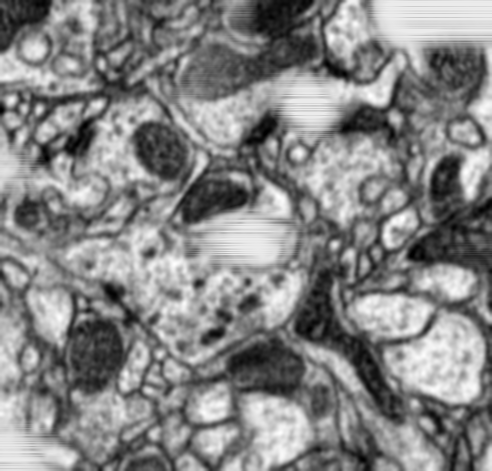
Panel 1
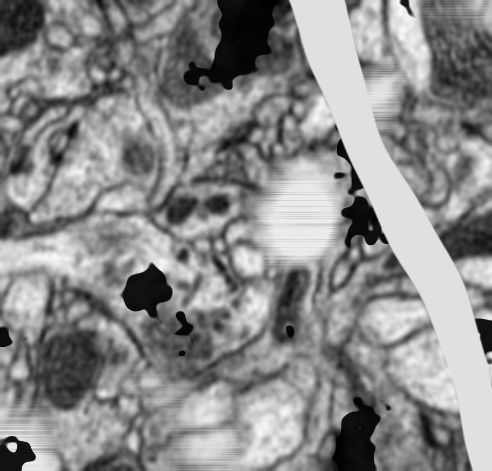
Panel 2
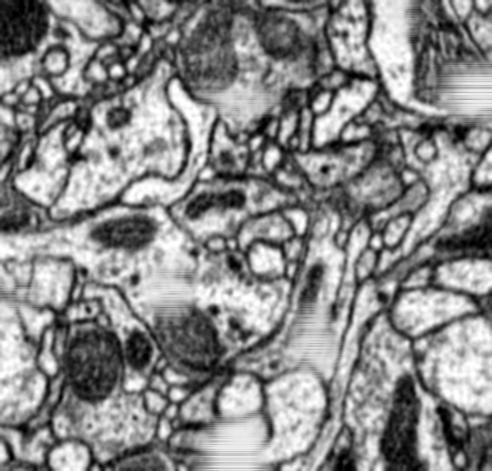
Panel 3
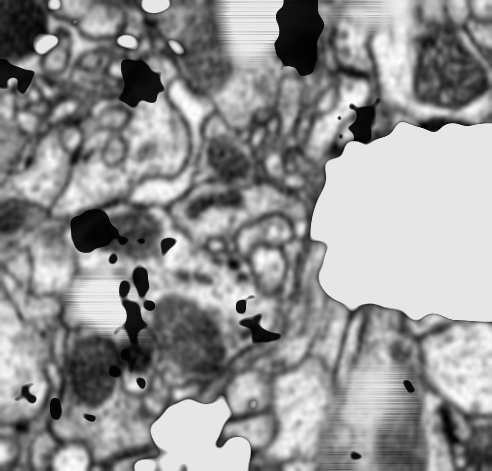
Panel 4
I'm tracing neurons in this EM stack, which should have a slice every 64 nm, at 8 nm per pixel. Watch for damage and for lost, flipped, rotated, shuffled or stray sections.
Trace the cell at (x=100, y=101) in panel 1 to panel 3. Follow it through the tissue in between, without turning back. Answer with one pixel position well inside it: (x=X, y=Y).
(x=43, y=180)

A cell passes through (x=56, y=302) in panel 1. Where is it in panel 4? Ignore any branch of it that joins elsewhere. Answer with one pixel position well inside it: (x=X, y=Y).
(x=53, y=271)

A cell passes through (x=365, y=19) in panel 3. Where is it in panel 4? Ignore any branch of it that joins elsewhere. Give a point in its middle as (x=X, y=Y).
(x=352, y=29)

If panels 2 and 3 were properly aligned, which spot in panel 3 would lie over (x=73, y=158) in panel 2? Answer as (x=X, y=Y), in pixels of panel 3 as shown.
(x=89, y=153)

